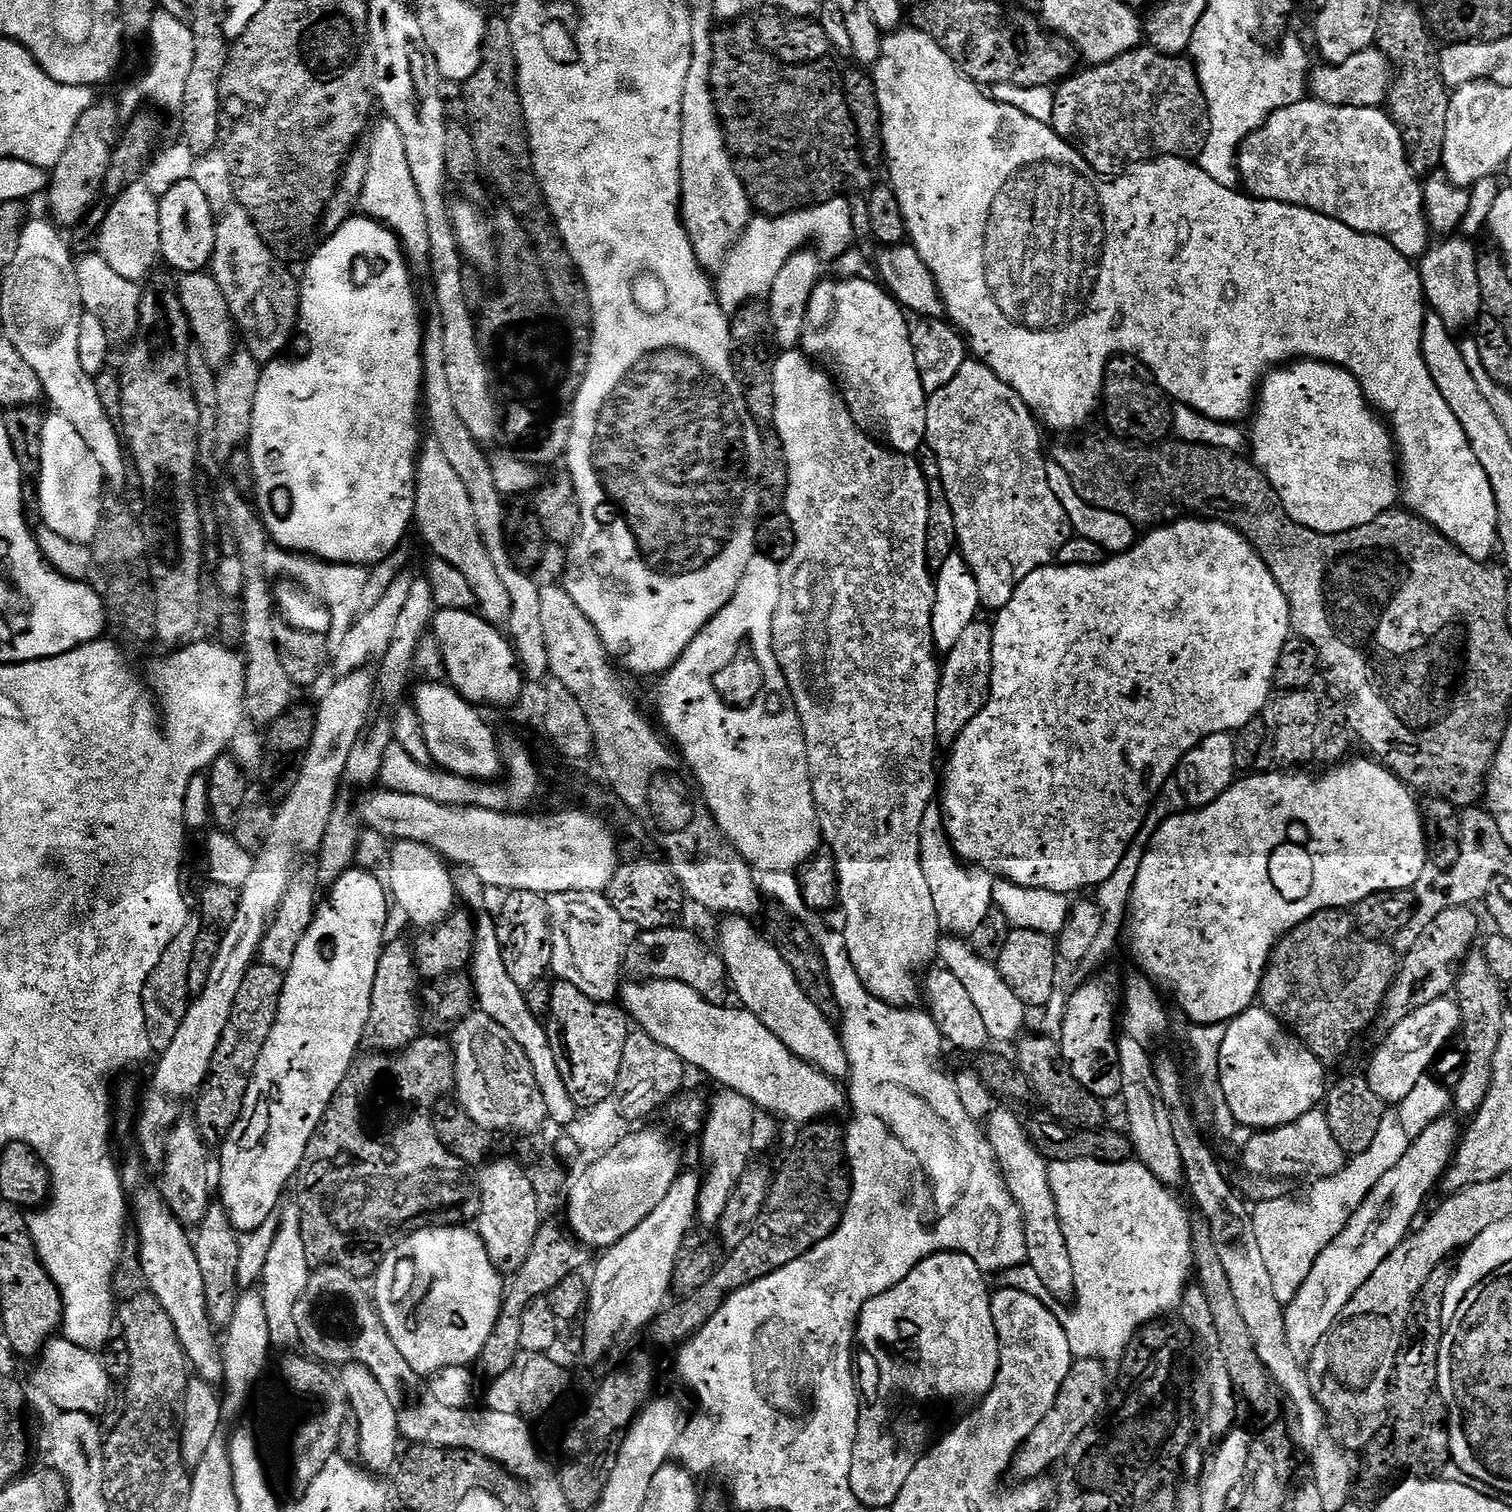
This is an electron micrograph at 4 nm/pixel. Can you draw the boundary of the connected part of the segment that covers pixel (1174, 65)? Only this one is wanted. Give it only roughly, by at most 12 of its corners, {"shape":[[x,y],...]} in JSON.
{"shape":[[1141,46],[1069,75],[1050,126],[1112,178],[1199,157],[1196,65]]}

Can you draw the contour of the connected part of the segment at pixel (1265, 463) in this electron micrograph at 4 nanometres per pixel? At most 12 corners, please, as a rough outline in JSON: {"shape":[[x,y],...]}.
{"shape":[[1337,364],[1273,367],[1251,459],[1286,514],[1393,511],[1398,445]]}

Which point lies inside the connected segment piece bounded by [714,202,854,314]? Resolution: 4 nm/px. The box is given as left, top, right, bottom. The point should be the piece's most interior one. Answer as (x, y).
(765, 245)

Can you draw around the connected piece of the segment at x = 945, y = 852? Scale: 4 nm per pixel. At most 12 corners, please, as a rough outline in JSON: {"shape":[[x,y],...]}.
{"shape":[[941,805],[922,814],[920,861],[943,929],[971,937],[993,911],[991,872],[956,855]]}

